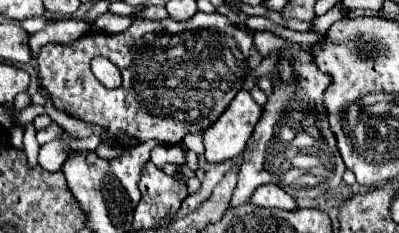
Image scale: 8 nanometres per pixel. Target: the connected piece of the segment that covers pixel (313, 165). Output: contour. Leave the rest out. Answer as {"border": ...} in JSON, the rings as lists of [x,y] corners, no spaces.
{"border":[[[256,32],[254,44],[262,56],[272,50],[284,50],[284,58],[294,60],[294,66],[298,66],[304,80],[298,82],[298,86],[282,86],[282,82],[274,82],[274,94],[266,102],[262,118],[242,152],[244,162],[230,206],[236,208],[246,204],[252,192],[262,184],[278,184],[296,200],[314,198],[316,194],[338,188],[346,166],[336,152],[336,140],[328,128],[322,106],[322,94],[330,80],[314,66],[314,62],[310,62],[310,52],[302,52],[298,44],[288,44],[270,32]]]}

